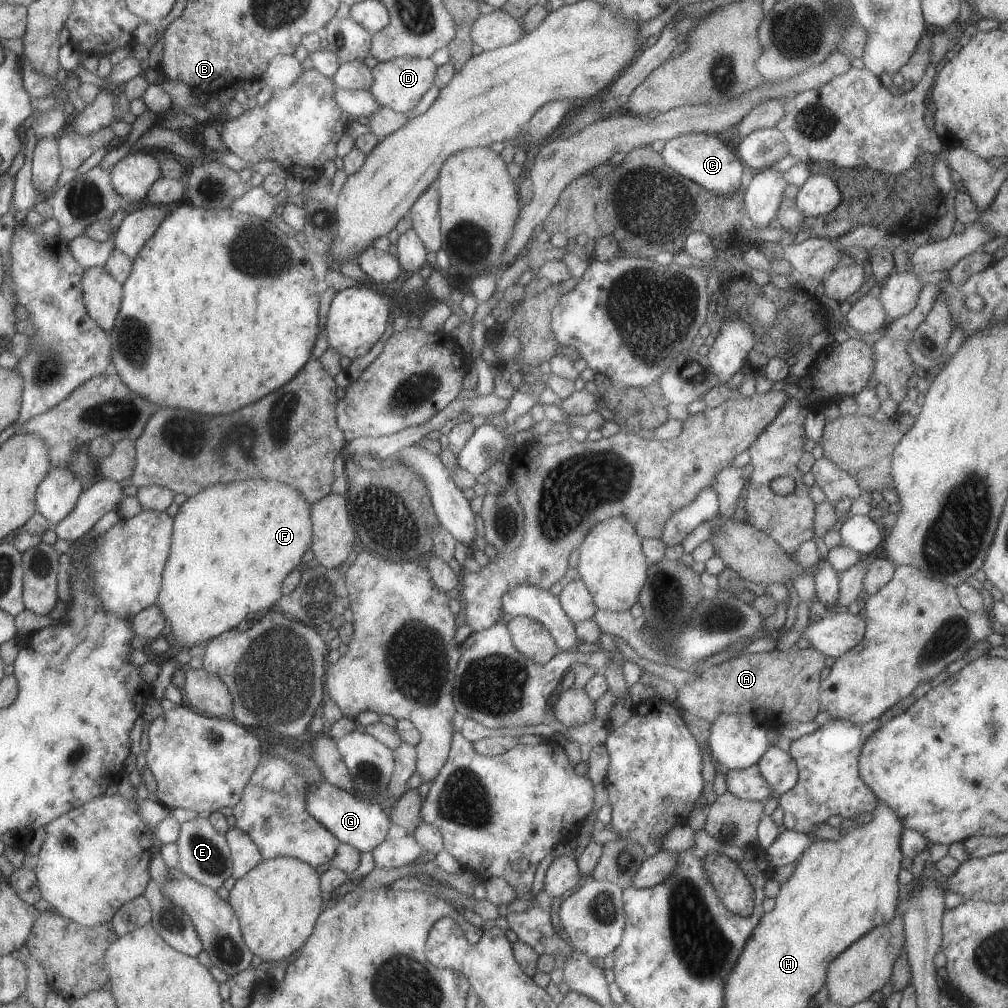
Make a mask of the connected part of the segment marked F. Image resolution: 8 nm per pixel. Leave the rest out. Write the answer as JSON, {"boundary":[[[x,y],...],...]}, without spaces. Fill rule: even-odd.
{"boundary":[[[261,478],[219,483],[187,497],[172,519],[169,554],[156,599],[170,643],[179,648],[206,644],[219,634],[236,628],[250,612],[274,608],[282,596],[281,582],[291,570],[302,567],[301,556],[311,547],[309,508],[310,504],[295,488]]]}

